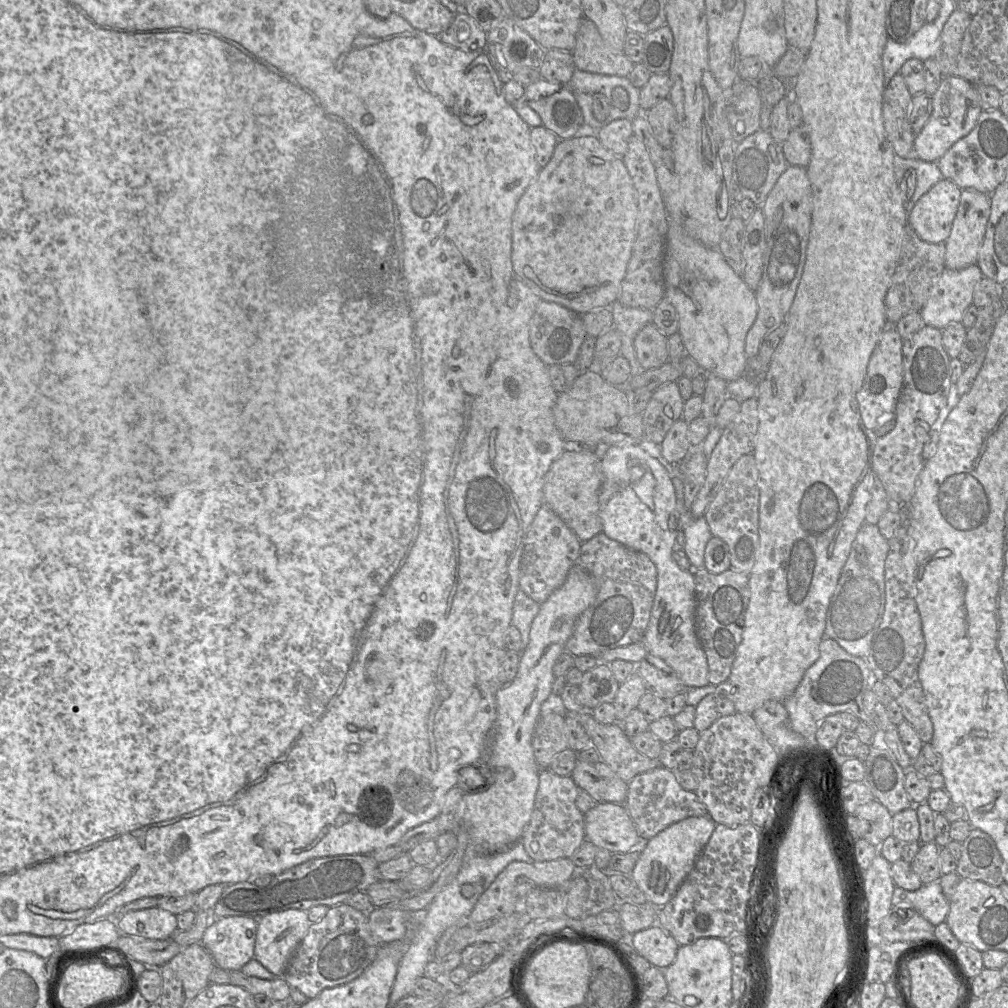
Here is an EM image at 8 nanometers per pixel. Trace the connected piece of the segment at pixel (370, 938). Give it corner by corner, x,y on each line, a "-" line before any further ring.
343,902
330,907
321,921
310,925
284,975
280,977
308,999
315,998
324,989
346,984
359,977
372,964
383,945
372,934
368,915

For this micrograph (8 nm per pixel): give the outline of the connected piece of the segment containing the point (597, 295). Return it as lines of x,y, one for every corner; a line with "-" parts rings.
595,133
559,140
548,164
540,170
536,179
526,188
517,202
511,226
511,261
515,273
543,301
555,302
578,314
610,307
617,302
628,262
636,239
638,218
638,195
623,162
605,148

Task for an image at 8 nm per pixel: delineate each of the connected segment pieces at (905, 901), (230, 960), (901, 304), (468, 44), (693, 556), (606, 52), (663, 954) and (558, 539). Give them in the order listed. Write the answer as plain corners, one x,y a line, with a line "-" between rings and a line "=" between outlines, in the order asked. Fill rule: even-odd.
934,881
916,891
895,887
892,906
913,909
933,926
937,926
946,921
950,902
944,895
939,881
=
243,916
212,919
201,944
216,966
226,971
240,971
254,959
257,921
=
910,225
906,226
900,256
885,296
885,317
888,325
895,325
907,314
920,312
933,285
946,267
945,253
945,243
926,242
=
467,13
455,14
446,30
433,36
440,42
462,51
482,50
487,42
487,32
=
690,510
680,514
680,531
684,532
684,552
692,567
704,568
704,551
713,536
704,516
695,518
=
585,17
576,34
576,45
571,54
577,70
594,74
627,77
635,65
624,53
611,52
596,25
=
654,924
651,927
627,935
634,950
651,964
666,968
673,963
680,945
661,926
=
542,506
528,528
520,560
519,588
531,599
543,604
565,582
576,564
582,542
549,507

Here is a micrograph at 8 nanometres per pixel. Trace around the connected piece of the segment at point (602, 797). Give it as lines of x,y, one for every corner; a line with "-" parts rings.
579,760
571,775
576,785
591,795
597,803
625,804
628,783
623,781
604,762
588,763

